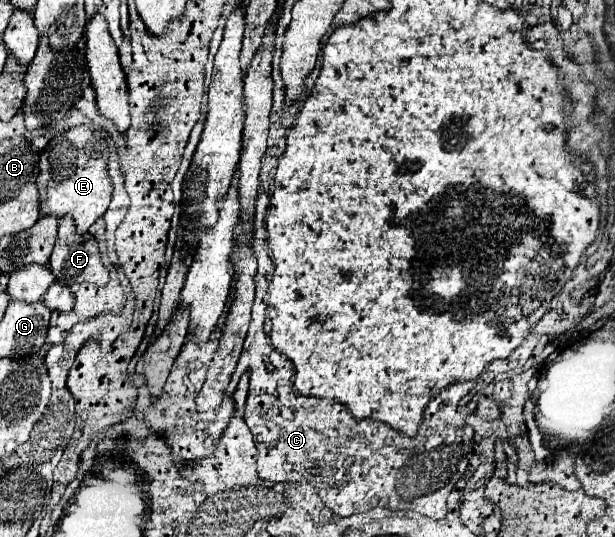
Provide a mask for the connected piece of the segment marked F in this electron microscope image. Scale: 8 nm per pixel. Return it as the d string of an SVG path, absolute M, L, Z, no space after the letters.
M64 216L60 218L60 226L58 226L58 240L54 246L54 252L50 256L50 268L56 276L56 280L64 286L74 286L74 284L82 284L82 282L94 282L98 286L104 286L110 276L106 266L100 260L100 248L98 242L92 234L84 234L78 236L76 226L72 224L72 216Z

